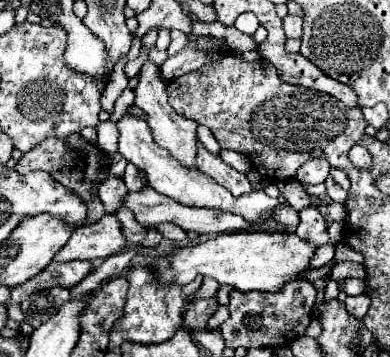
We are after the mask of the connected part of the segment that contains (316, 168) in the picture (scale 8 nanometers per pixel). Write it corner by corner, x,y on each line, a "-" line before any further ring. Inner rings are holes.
312,159
312,161
306,161
298,171
296,171
296,179
302,181
302,183
310,183
310,185
316,185
316,183
324,183
326,177
328,177
328,171
330,171
330,165
322,159

